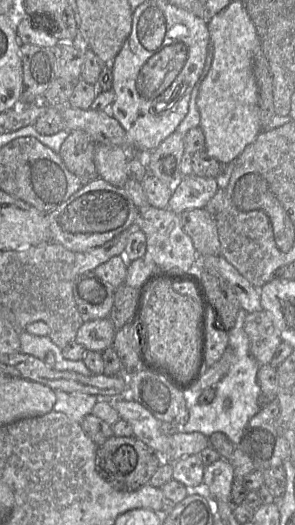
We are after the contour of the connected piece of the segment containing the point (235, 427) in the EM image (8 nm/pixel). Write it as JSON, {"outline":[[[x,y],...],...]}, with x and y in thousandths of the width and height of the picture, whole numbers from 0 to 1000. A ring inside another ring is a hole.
{"outline":[[[814,585],[786,627],[776,629],[773,661],[790,669],[790,691],[773,709],[732,731],[729,756],[708,770],[668,768],[644,775],[637,802],[624,810],[600,810],[607,823],[678,823],[702,834],[729,823],[763,827],[783,842],[810,848],[827,815],[847,798],[878,783],[871,760],[885,741],[871,730],[878,695],[847,672],[841,640],[827,629],[827,611],[841,594]]]}

